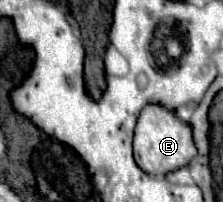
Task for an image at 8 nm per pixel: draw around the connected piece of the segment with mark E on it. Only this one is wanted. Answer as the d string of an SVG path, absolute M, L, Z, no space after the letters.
M147 105L137 121L135 137L133 137L133 155L135 163L147 173L147 175L167 175L171 171L177 171L197 155L191 127L185 125L175 117L173 111L167 111L159 105Z

